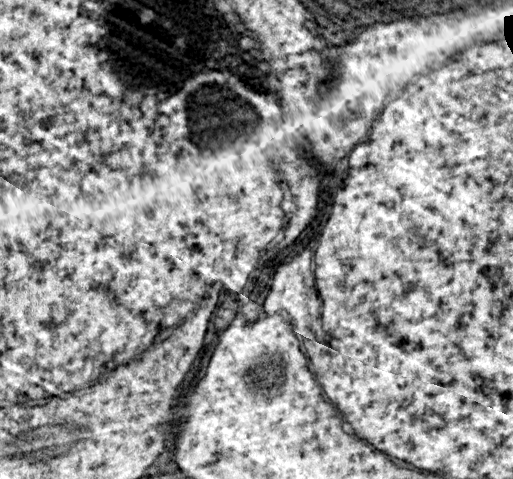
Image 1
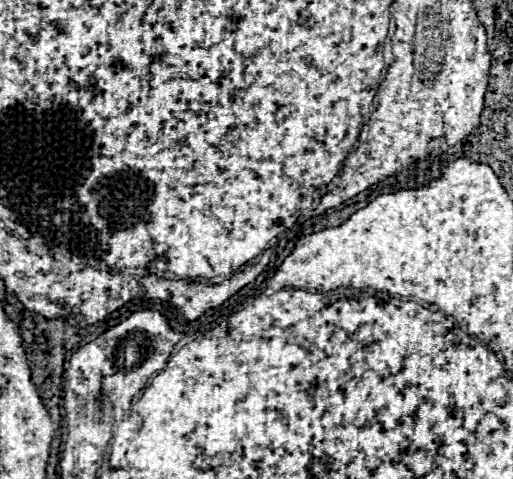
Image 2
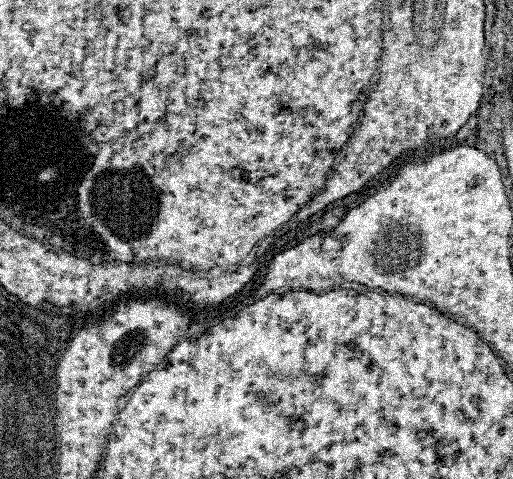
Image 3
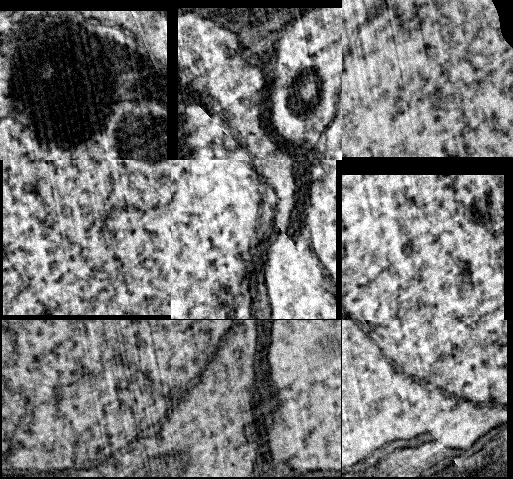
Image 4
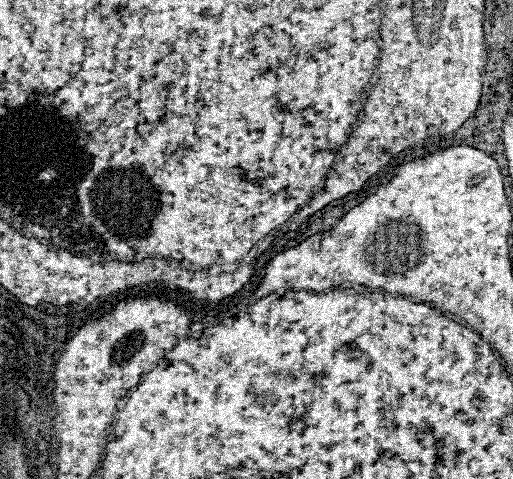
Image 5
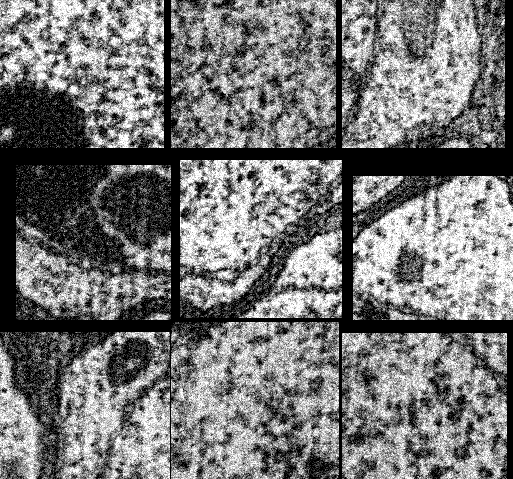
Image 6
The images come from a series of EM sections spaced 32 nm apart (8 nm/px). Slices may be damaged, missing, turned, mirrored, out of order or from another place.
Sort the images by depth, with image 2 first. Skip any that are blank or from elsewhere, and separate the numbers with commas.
2, 4, 6, 1, 3, 5

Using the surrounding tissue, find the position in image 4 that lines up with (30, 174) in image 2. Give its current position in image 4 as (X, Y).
(79, 73)

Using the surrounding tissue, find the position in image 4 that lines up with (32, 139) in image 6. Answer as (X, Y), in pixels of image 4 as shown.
(64, 93)

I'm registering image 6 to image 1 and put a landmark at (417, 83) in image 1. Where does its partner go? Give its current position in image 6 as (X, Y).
(119, 435)

